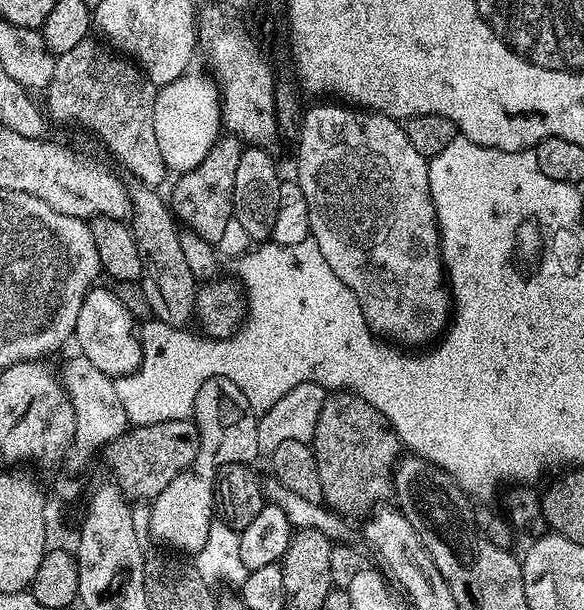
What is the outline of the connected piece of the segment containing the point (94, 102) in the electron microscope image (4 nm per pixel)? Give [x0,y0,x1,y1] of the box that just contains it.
[45,43,169,186]

